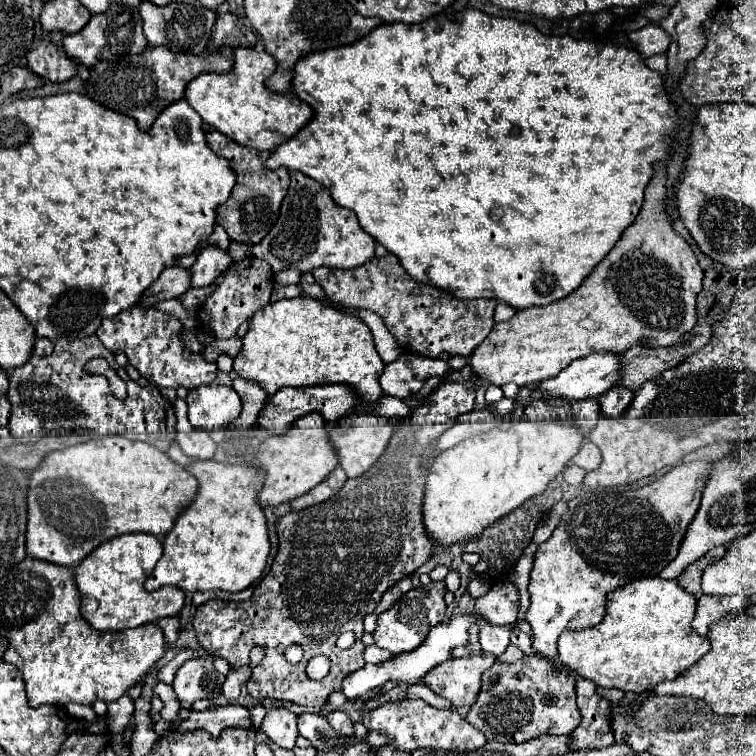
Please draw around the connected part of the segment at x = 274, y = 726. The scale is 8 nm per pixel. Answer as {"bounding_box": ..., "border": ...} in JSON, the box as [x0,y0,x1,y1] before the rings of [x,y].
{"bounding_box":[262,708,298,750],"border":[[[270,708],[262,726],[262,732],[266,732],[266,736],[276,742],[280,748],[292,750],[298,738],[298,728],[296,728],[296,714],[292,714],[286,708]]]}

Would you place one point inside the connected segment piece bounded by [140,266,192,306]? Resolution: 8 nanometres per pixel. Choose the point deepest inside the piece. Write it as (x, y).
(173, 282)

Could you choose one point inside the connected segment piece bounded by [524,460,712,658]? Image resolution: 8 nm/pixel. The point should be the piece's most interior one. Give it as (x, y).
(605, 539)

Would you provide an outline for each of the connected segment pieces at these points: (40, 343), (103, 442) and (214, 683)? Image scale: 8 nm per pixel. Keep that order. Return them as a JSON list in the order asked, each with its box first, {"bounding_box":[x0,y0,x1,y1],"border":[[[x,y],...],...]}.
[{"bounding_box":[32,338,54,356],"border":[[[36,338],[32,354],[36,354],[36,356],[48,356],[52,350],[54,350],[54,344],[48,338]]]},{"bounding_box":[26,436,196,566],"border":[[[106,436],[76,444],[64,450],[54,450],[44,456],[36,470],[30,470],[28,484],[28,524],[26,524],[26,552],[32,558],[46,560],[60,566],[76,566],[102,542],[128,534],[146,532],[164,536],[174,526],[178,512],[190,504],[196,494],[196,480],[182,466],[174,464],[168,454],[152,448],[146,442],[132,442],[124,436]]]},{"bounding_box":[172,658,224,704],"border":[[[196,658],[186,660],[178,668],[172,688],[180,702],[194,704],[200,698],[216,700],[222,694],[222,684],[224,680],[220,680],[220,674],[214,664],[206,658]]]}]

